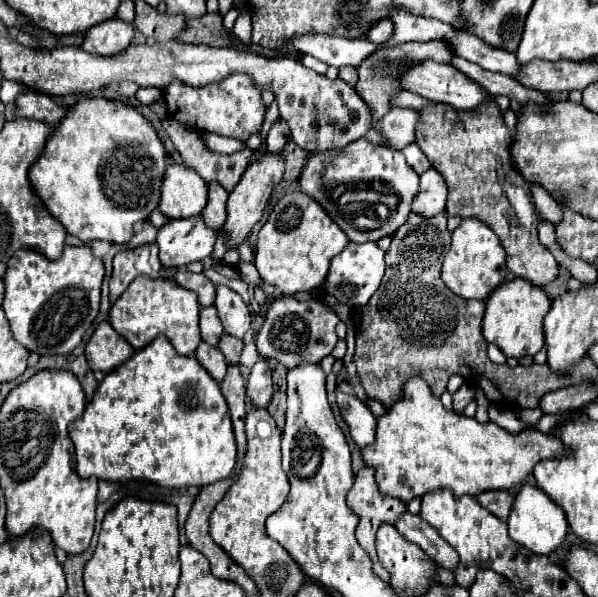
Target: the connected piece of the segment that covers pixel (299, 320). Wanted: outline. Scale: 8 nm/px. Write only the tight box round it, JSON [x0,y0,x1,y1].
[257,295,339,369]

